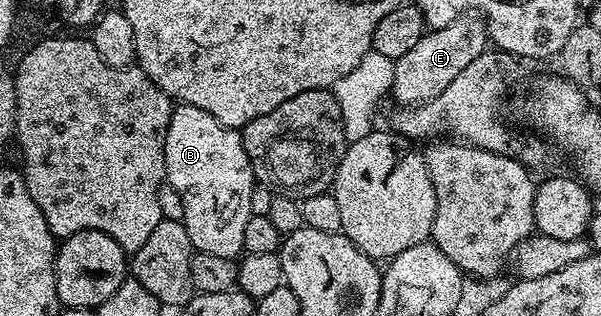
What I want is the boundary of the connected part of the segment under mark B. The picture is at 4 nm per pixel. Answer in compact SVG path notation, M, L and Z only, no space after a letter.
M178 103L169 114L169 129L167 130L167 138L165 139L165 179L168 187L173 187L174 194L181 199L181 213L179 213L179 216L187 230L187 238L191 238L194 249L198 253L215 254L216 257L227 259L240 257L243 252L243 229L247 227L249 219L254 216L251 210L251 194L255 187L253 163L249 160L247 150L243 150L240 131L236 128L229 128L223 122L219 122L211 114L207 114L207 110L199 110L199 106Z

